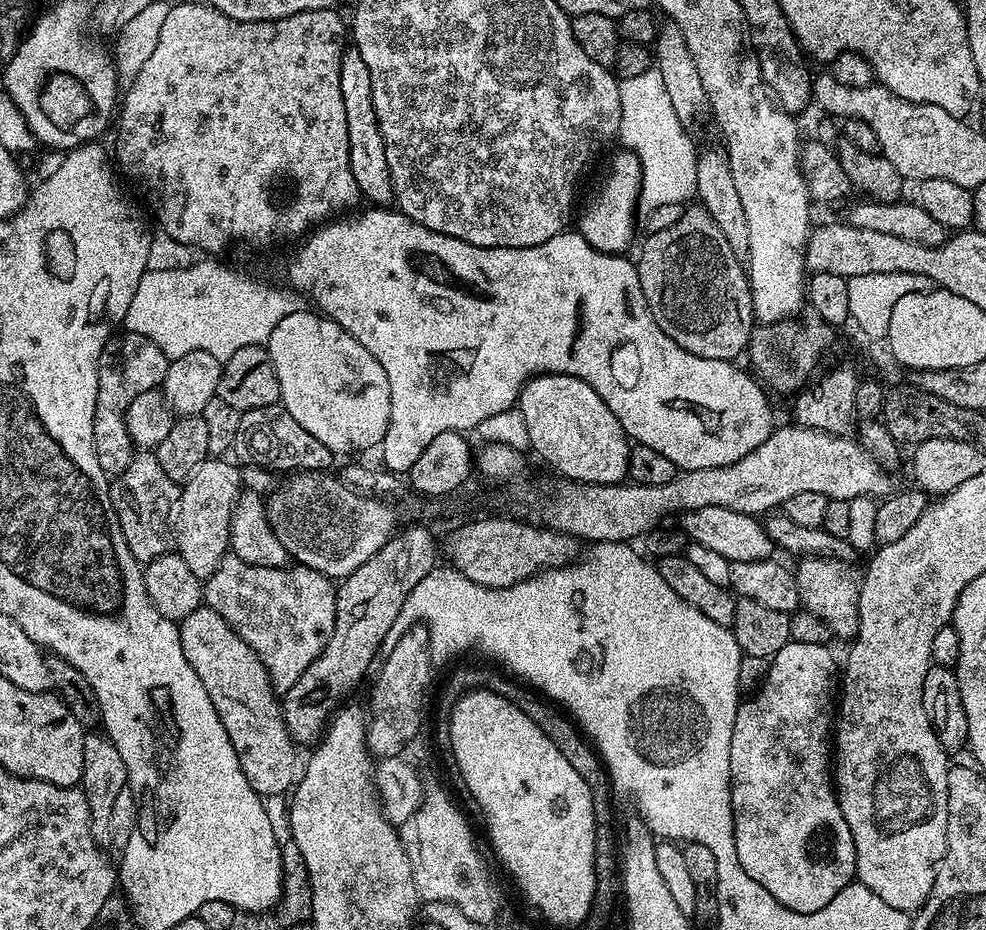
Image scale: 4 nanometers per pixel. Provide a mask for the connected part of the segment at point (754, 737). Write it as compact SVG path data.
M806 642L791 643L782 646L782 650L778 650L778 654L771 657L771 664L763 684L755 690L754 694L749 695L741 703L740 709L736 711L736 717L734 718L734 738L730 738L730 778L732 779L730 791L732 793L732 817L734 818L734 842L738 846L738 862L742 862L742 870L746 870L746 874L750 874L750 878L754 878L754 882L758 882L758 886L762 886L762 890L770 890L770 894L774 894L774 898L778 898L778 902L782 902L782 906L786 906L791 912L817 912L818 910L822 910L847 884L853 883L856 875L854 838L850 834L850 826L846 826L846 818L842 818L842 810L840 809L840 803L836 797L836 789L834 787L834 764L830 759L830 745L834 740L834 705L838 700L838 660L836 664L835 658L832 657L832 650L827 644L806 646Z

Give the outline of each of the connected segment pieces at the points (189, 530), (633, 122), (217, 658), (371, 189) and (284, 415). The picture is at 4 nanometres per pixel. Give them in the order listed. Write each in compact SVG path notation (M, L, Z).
M224 458L204 460L183 481L178 492L178 503L174 508L174 548L181 558L194 570L200 581L210 574L229 555L230 514L240 497L240 472L235 463L227 464Z
M653 66L644 74L634 74L634 78L620 80L620 130L618 140L623 147L636 155L642 166L642 182L640 183L640 197L636 203L636 215L646 218L658 206L687 205L696 195L698 186L698 172L696 170L696 157L698 148L692 145L688 137L689 129L678 120L674 112L673 103L666 94L665 83L657 67Z
M207 606L190 610L178 627L182 654L186 654L186 662L190 662L194 674L198 674L206 694L210 694L210 702L214 702L214 710L218 710L226 734L230 734L230 746L234 746L238 754L246 782L250 782L261 798L287 793L298 776L298 745L286 730L282 700L272 686L266 666L262 666L258 654L238 638L218 610Z
M348 46L340 53L340 69L338 70L338 86L342 90L342 102L346 109L346 134L350 170L354 174L354 182L358 182L361 197L372 206L388 206L393 203L390 170L386 166L386 146L382 146L382 134L378 126L378 118L374 114L374 92L370 90L370 70L362 54L354 46Z
M280 404L262 406L256 410L240 413L238 434L232 443L237 461L257 464L260 468L273 468L283 474L295 474L301 470L319 472L331 469L334 453L326 450L314 434L309 434Z

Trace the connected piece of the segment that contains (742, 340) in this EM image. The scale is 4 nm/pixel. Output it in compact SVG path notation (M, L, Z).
M688 206L674 226L645 237L644 245L640 248L640 260L635 261L638 282L642 286L646 306L664 335L674 338L682 350L698 358L732 362L737 359L735 356L743 357L754 327L752 286L748 283L748 274L741 257L730 250L730 242L726 242L722 230L718 230L718 222L710 218L705 208Z

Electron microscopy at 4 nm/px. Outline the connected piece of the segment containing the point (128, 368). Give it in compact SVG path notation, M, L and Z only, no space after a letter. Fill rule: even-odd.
M124 330L105 344L98 358L98 398L94 406L94 454L98 454L98 466L102 466L105 476L115 478L130 466L134 445L130 430L126 430L126 410L138 394L163 385L169 363L168 356L142 334Z

